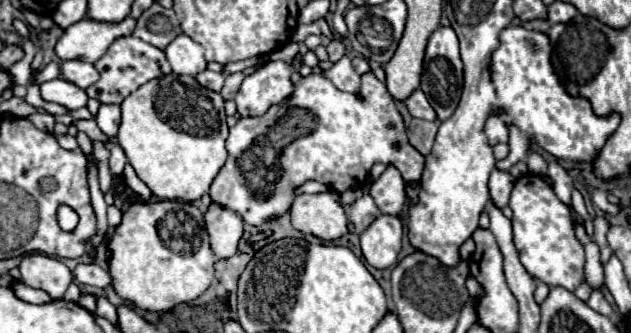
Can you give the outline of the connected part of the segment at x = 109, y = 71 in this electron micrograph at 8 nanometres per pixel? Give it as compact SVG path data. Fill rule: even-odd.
M132 35L116 39L110 45L110 49L106 51L106 55L94 65L100 73L100 81L96 81L92 87L88 87L86 93L88 93L88 97L98 99L100 103L122 103L140 85L148 83L150 79L156 79L158 75L170 73L170 63L168 63L164 51L138 37L132 37Z

